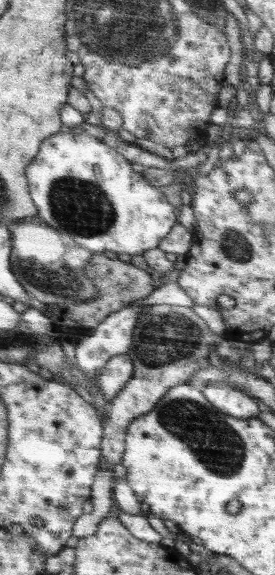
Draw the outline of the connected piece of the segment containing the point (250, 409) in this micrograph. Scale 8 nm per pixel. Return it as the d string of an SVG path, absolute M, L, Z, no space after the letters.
M223 382L208 383L202 392L207 401L231 417L249 419L257 418L259 415L259 405L250 396L245 395L245 392L241 393L229 384Z

